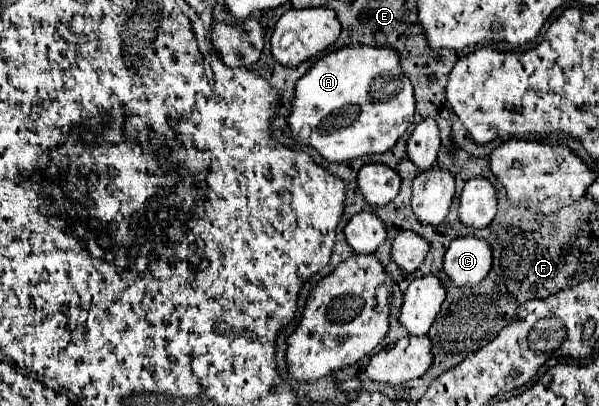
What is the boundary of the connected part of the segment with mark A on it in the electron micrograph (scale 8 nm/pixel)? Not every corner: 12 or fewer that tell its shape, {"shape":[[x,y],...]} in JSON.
{"shape":[[348,45],[296,83],[292,137],[326,161],[390,151],[414,87]]}

